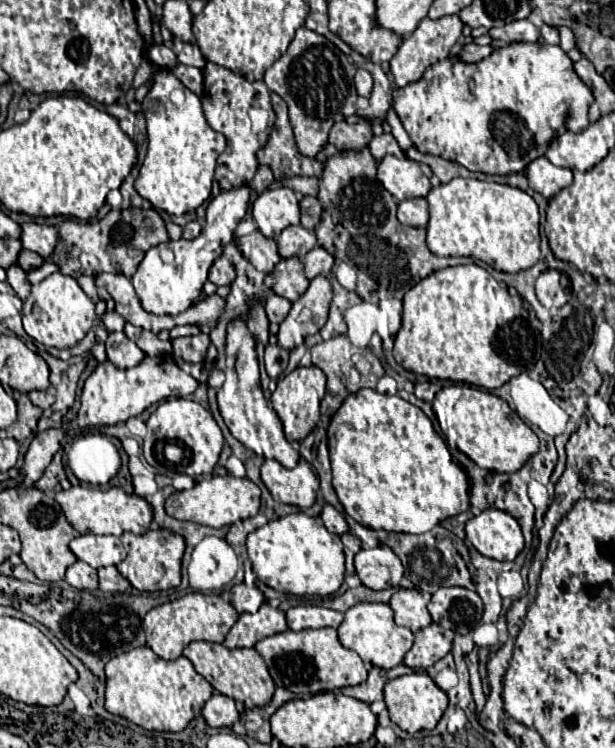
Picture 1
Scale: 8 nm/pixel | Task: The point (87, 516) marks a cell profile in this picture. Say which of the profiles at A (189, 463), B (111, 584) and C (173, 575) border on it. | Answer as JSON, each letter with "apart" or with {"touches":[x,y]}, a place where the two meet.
{"A":"apart","B":"apart","C":{"touches":[134,533]}}

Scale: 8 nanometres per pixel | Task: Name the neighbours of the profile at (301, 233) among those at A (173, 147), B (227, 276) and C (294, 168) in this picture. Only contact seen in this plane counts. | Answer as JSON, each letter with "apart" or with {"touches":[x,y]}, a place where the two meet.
{"A":"apart","B":"apart","C":"apart"}

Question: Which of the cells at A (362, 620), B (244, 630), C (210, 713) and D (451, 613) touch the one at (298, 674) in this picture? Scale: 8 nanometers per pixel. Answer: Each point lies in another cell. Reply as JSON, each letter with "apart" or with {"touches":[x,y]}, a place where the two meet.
{"A":{"touches":[350,648]},"B":{"touches":[270,635]},"C":"apart","D":"apart"}

